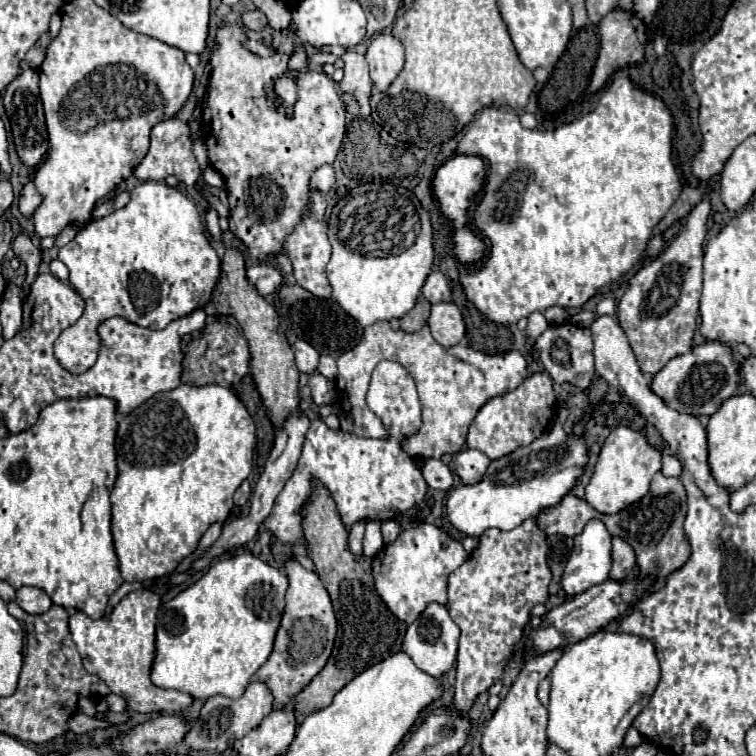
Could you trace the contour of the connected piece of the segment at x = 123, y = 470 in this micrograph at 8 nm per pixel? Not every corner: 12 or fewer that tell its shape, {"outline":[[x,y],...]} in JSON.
{"outline":[[181,384],[119,420],[111,532],[125,582],[227,520],[253,418]]}

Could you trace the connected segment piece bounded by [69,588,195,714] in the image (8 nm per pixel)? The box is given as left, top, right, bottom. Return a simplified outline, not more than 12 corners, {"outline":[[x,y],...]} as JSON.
{"outline":[[159,594],[69,618],[89,674],[135,712],[175,714],[191,694],[149,678]]}

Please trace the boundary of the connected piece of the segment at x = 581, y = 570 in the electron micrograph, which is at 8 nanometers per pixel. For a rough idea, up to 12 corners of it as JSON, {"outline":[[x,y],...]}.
{"outline":[[593,518],[575,536],[561,586],[567,594],[605,582],[611,534]]}

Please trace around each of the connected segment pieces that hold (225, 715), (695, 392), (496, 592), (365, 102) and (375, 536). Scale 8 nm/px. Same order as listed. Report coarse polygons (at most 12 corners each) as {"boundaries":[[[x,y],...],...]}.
{"boundaries":[[[259,680],[241,698],[205,700],[183,744],[223,754],[257,728],[273,696]],[[721,342],[671,358],[649,388],[681,414],[711,416],[735,394]],[[537,518],[491,528],[449,576],[451,714],[501,680],[549,600]],[[349,50],[343,56],[343,92],[353,94],[360,116],[371,114],[373,80],[363,54]],[[365,522],[363,550],[373,558],[383,548],[381,524]]]}

